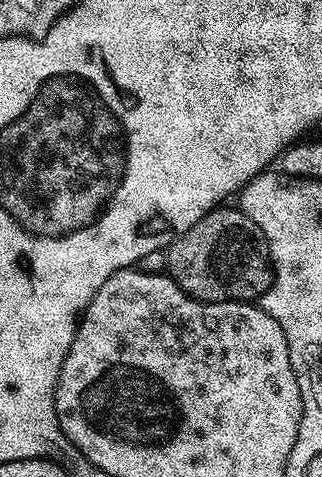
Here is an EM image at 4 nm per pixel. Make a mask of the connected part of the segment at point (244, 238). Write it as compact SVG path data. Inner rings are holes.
M220 205L203 215L186 233L177 235L166 248L168 254L167 274L187 295L201 303L235 303L237 301L256 301L265 295L272 284L272 256L268 253L268 243L262 229L245 211L232 205Z

